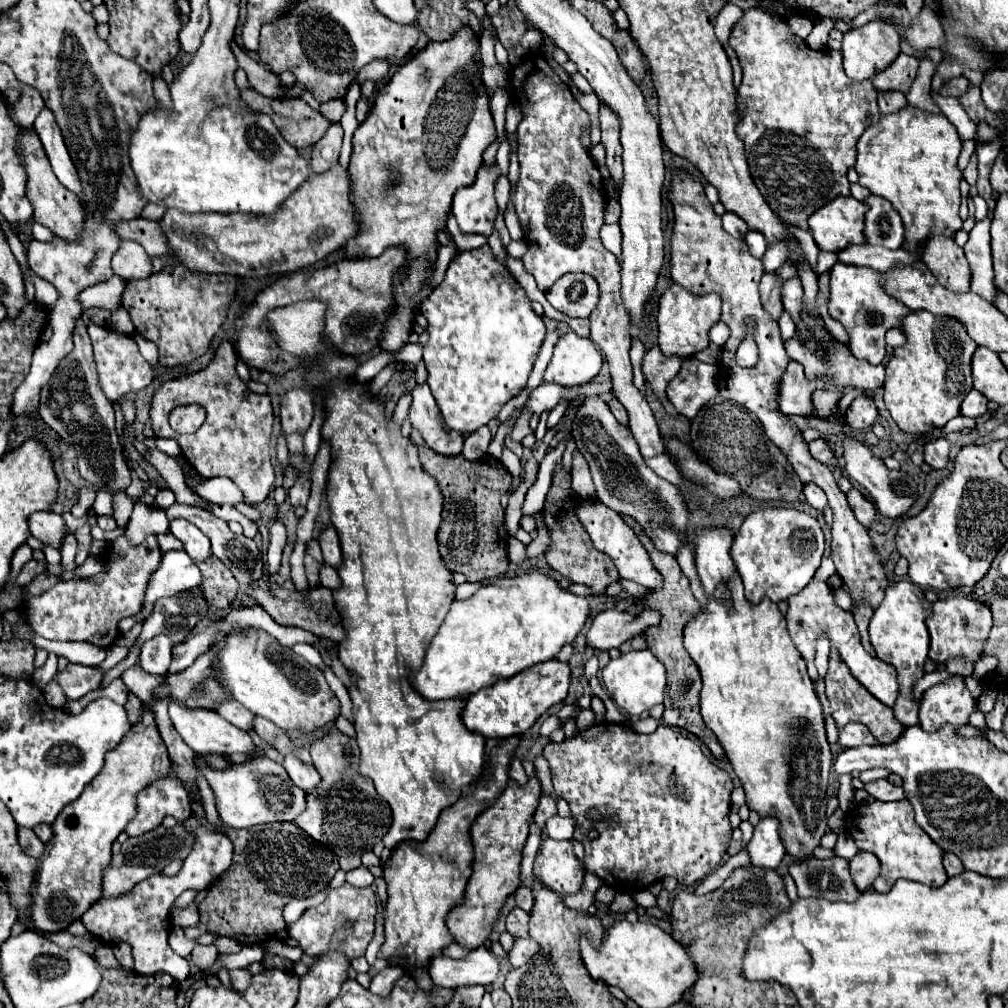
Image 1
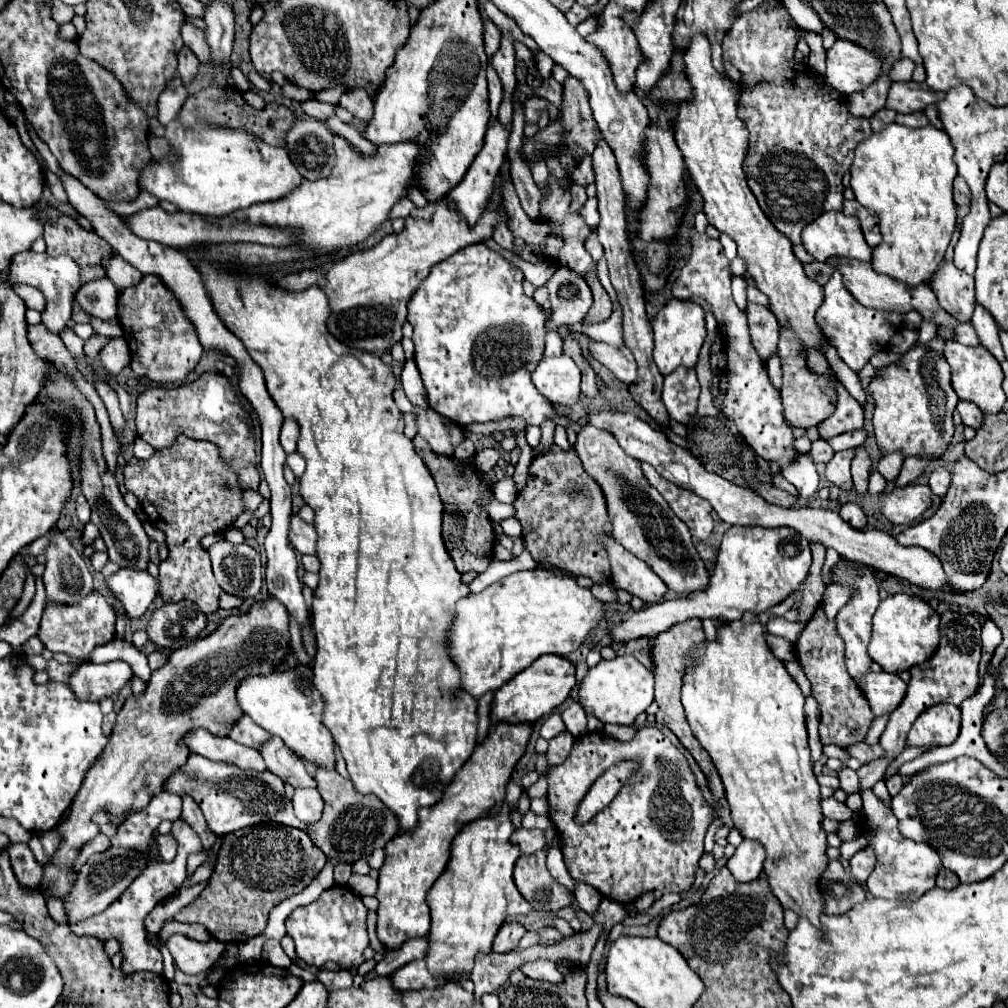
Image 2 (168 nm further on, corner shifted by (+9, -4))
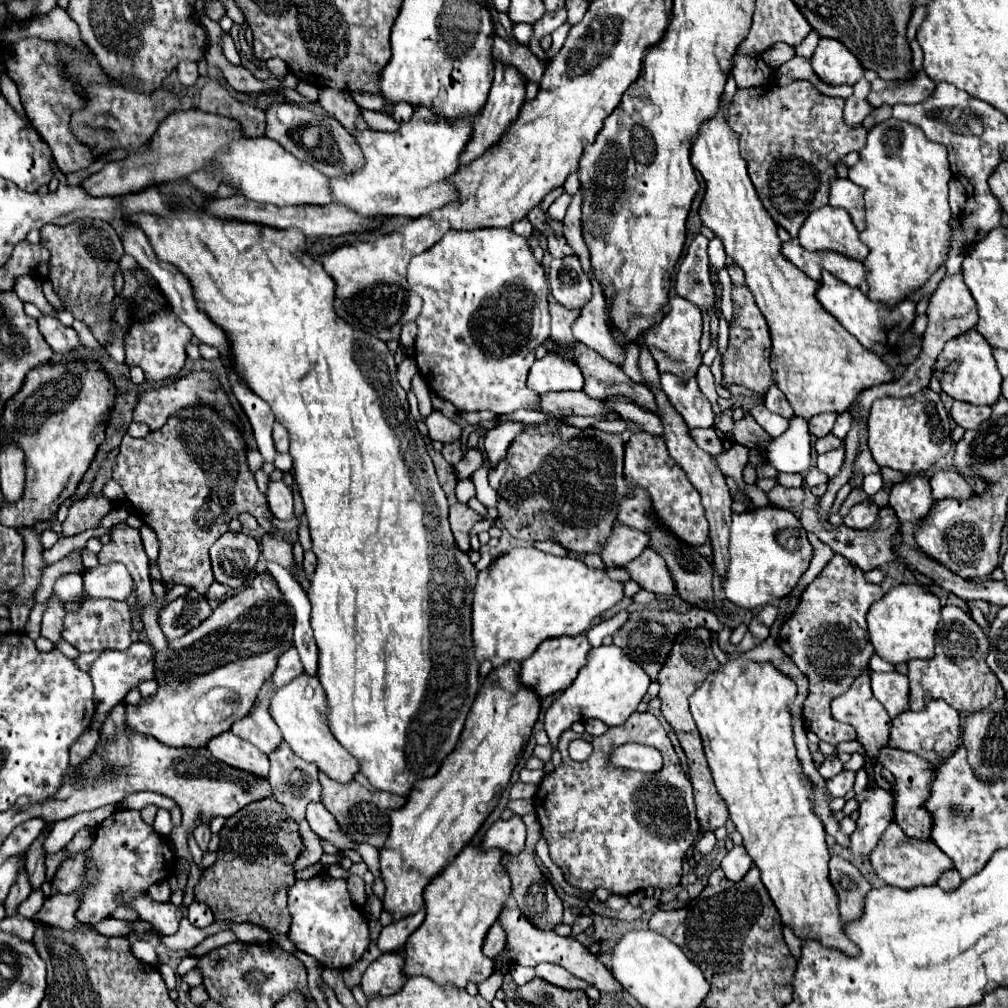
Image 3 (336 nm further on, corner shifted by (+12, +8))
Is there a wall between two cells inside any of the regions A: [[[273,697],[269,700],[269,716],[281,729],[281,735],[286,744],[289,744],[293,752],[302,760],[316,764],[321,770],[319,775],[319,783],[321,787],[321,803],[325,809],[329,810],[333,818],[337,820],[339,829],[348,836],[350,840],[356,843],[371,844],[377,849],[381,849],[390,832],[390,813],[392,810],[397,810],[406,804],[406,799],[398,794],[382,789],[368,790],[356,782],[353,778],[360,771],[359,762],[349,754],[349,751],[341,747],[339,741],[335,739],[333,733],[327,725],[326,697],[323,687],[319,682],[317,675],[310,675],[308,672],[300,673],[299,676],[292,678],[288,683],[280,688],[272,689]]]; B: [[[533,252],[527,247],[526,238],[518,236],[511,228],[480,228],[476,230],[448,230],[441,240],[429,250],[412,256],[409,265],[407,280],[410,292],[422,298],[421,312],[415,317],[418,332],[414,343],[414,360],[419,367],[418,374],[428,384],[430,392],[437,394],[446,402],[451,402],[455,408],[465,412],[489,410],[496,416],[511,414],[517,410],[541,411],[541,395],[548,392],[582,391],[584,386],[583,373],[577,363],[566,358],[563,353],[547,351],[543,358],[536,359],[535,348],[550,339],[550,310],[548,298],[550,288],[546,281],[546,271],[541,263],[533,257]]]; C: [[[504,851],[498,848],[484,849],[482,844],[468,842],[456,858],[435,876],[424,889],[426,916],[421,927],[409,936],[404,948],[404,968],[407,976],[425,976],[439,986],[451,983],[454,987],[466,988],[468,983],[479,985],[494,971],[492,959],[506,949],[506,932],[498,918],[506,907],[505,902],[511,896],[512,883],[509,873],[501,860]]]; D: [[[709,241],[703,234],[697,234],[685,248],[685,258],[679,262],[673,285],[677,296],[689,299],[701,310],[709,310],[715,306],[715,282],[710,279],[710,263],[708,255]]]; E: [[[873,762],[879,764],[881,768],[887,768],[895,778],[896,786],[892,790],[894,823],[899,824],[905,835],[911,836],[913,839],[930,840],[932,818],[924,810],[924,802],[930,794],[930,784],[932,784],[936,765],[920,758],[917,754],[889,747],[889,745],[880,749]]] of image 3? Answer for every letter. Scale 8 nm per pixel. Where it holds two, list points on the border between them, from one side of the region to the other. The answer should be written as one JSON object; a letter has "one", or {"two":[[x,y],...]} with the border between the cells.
{"A":{"two":[[321,773],[323,772],[332,779],[343,783],[351,779],[353,780]]},"B":{"two":[[535,358],[528,369],[525,382],[529,387],[541,394]]},"C":{"two":[[497,920],[486,932],[482,944],[482,951],[491,959]]},"D":"one","E":"one"}

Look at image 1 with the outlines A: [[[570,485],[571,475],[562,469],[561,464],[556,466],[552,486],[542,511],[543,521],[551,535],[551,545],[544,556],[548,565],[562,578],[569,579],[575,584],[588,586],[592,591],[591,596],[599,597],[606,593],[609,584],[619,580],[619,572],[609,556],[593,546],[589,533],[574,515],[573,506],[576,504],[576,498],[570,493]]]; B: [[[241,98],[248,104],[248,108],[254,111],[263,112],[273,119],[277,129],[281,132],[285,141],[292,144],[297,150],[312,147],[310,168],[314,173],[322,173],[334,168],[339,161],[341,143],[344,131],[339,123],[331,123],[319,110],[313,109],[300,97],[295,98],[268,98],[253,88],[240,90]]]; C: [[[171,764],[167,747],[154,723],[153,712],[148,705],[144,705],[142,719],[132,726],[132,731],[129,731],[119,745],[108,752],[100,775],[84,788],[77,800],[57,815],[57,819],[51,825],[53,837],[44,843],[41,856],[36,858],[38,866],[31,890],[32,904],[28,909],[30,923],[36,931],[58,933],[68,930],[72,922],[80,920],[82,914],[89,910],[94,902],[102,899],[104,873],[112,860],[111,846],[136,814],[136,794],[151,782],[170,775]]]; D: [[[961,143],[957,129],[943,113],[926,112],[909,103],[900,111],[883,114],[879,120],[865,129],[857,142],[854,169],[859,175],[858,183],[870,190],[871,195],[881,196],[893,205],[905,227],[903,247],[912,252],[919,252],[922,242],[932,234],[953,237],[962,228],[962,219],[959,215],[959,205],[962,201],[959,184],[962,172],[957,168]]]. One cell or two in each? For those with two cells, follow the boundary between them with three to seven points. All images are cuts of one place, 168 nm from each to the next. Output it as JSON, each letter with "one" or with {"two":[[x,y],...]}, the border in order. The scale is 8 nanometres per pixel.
{"A":"one","B":{"two":[[331,123],[317,143],[311,146]]},"C":"one","D":"one"}

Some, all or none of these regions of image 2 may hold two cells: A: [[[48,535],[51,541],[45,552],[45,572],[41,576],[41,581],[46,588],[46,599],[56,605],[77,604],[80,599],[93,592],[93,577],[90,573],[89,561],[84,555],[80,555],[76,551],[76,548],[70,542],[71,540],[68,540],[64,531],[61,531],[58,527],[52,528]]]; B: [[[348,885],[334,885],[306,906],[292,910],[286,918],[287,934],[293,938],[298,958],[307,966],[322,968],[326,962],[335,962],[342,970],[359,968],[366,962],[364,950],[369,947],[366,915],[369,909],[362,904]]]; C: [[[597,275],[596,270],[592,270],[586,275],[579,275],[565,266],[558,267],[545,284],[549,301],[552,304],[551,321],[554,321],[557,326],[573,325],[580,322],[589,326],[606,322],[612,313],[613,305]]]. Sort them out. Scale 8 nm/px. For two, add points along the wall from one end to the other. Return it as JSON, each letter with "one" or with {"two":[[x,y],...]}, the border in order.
{"A":"one","B":"one","C":{"two":[[583,275],[582,277],[592,295],[592,304],[581,320],[582,322]]}}

